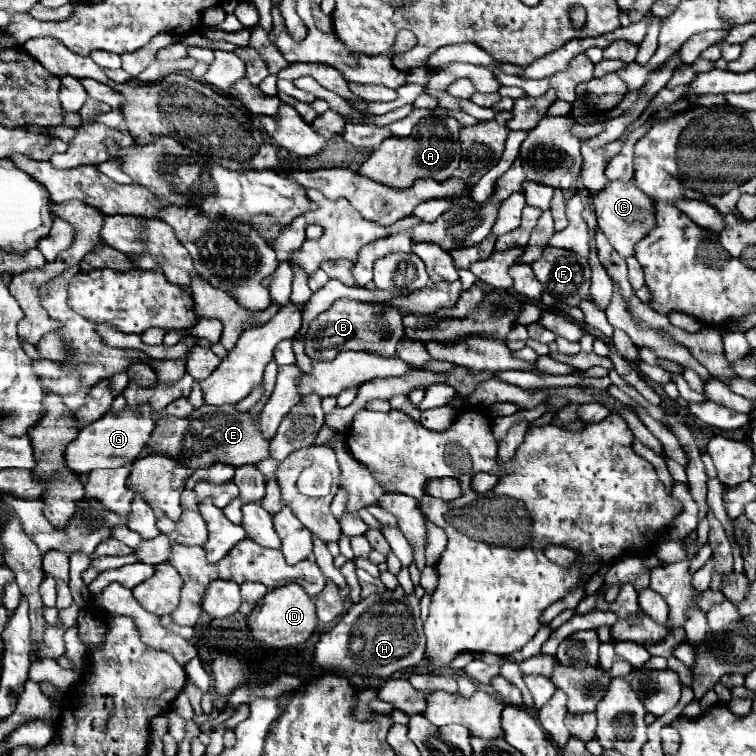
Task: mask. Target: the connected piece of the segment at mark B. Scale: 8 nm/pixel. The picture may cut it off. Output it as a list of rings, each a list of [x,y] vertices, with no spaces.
[[[348,298],[336,300],[330,310],[320,314],[310,322],[306,332],[306,354],[312,360],[332,360],[338,352],[344,350],[362,350],[370,354],[380,354],[384,358],[396,356],[396,346],[402,340],[402,314],[392,308],[376,308],[370,302],[356,302]]]

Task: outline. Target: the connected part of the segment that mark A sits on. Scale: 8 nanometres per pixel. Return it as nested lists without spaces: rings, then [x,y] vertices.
[[[450,116],[422,118],[414,126],[410,136],[406,136],[406,138],[392,136],[392,138],[384,140],[380,144],[380,148],[374,150],[368,156],[368,160],[360,166],[358,174],[372,178],[378,184],[392,186],[396,190],[404,190],[404,188],[412,186],[418,178],[436,178],[438,182],[442,182],[448,176],[452,176],[452,172],[456,170],[456,166],[460,162],[458,132],[460,132],[460,124]]]

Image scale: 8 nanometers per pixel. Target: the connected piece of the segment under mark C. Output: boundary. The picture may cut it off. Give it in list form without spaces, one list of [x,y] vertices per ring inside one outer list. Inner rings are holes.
[[[608,182],[608,186],[598,192],[594,204],[596,204],[598,228],[606,234],[612,248],[622,258],[634,256],[636,242],[642,240],[656,224],[652,198],[648,198],[644,192],[640,192],[632,182]]]

